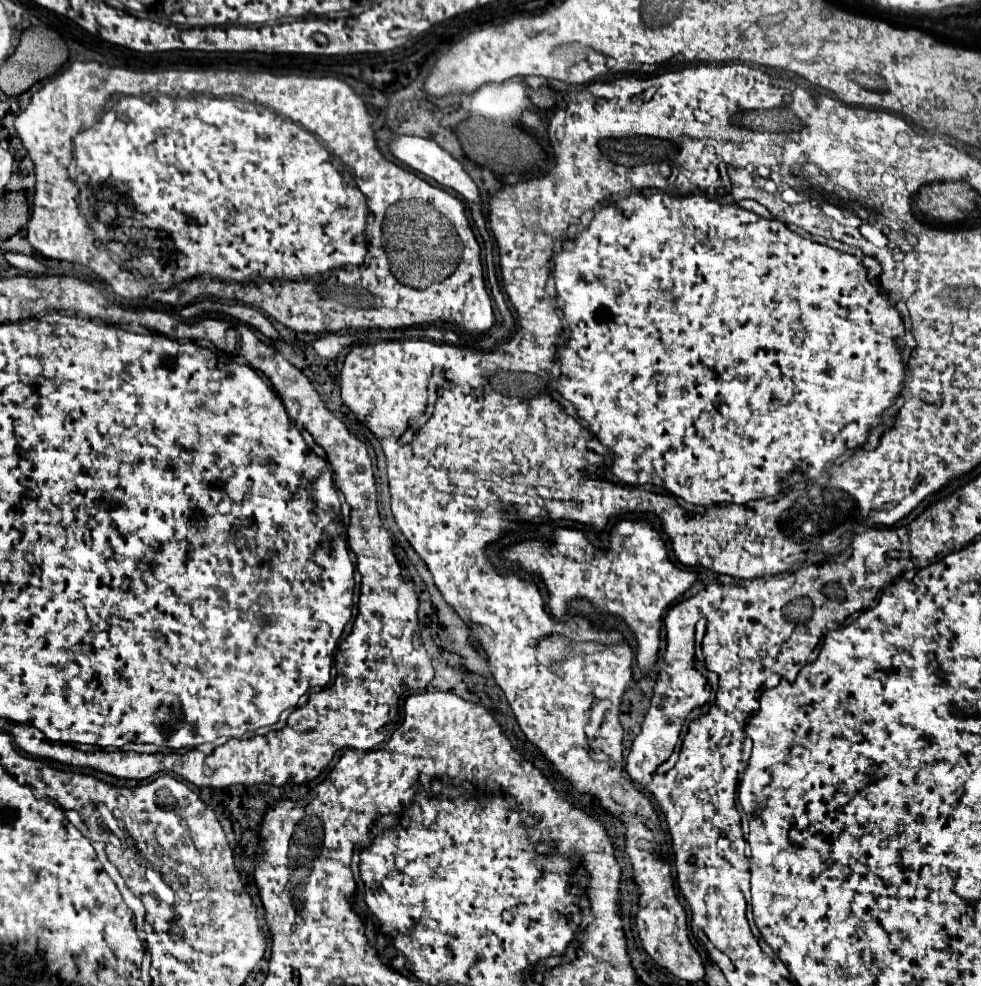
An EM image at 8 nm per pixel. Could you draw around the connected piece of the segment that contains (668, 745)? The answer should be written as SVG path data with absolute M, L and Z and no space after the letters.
M672 725L662 729L642 729L634 739L626 757L626 771L634 783L640 785L648 773L654 773L674 751L684 725Z

